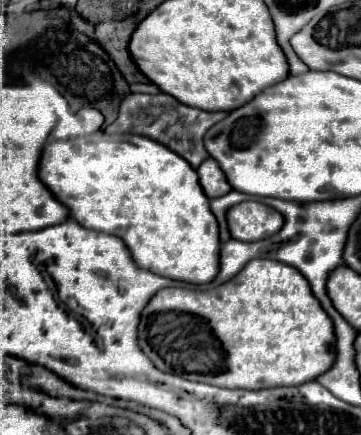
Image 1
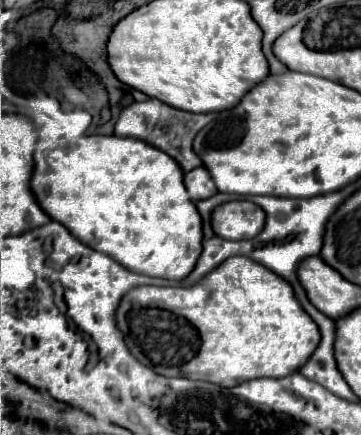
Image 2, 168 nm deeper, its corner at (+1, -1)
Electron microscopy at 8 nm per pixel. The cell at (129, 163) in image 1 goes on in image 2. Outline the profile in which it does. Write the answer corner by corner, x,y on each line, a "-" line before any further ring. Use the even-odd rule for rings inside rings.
83,136
65,146
59,156
59,144
39,142
35,150
35,172
31,178
31,190
41,208
69,232
85,242
89,248
109,254
121,266
167,280
183,280
197,264
197,254
203,242
203,220
191,202
185,184
183,170
161,150
141,142
137,138
121,136

